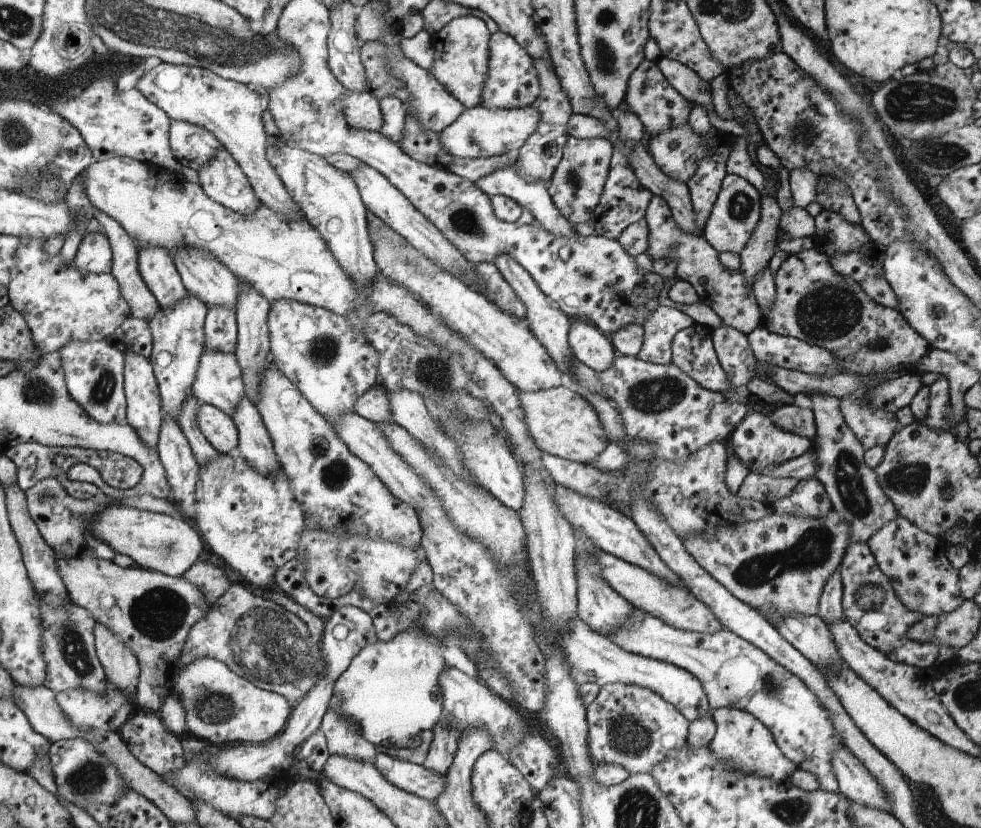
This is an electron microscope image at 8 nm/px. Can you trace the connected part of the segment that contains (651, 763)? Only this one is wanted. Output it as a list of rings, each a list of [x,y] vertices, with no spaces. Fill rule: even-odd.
[[[606,684],[600,688],[598,697],[587,708],[589,724],[589,753],[597,764],[618,764],[630,774],[650,773],[660,762],[672,758],[689,738],[689,720],[673,706],[660,698],[660,694],[635,684]]]

